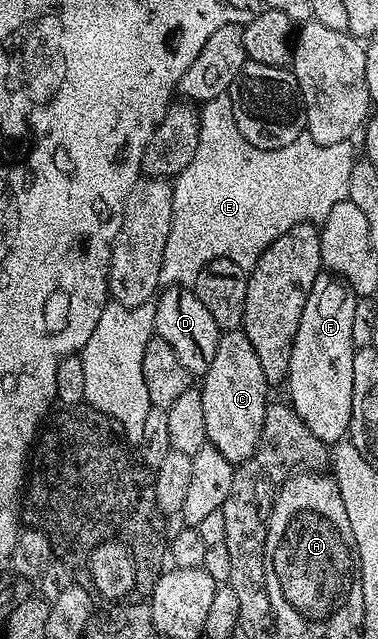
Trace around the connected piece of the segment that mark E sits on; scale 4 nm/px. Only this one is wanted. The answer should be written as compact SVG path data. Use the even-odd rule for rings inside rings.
M227 93L213 97L209 102L202 104L199 112L199 124L201 125L201 133L197 141L197 153L193 153L193 161L189 161L189 165L185 165L182 173L174 176L173 179L175 189L173 193L173 217L171 218L171 228L169 229L169 241L165 241L165 261L161 261L160 284L194 288L195 278L199 270L214 259L237 261L237 265L241 265L243 271L250 272L251 268L257 265L261 253L265 253L265 249L269 249L269 245L273 245L273 241L277 241L277 237L281 237L292 225L301 225L302 223L322 224L333 205L347 199L349 172L353 169L357 158L357 147L356 144L354 147L354 142L348 141L322 147L309 137L301 137L297 141L293 141L293 145L285 145L281 149L273 149L272 151L269 149L257 149L257 145L249 145L249 141L245 141L245 137L241 137L233 117L231 96Z

